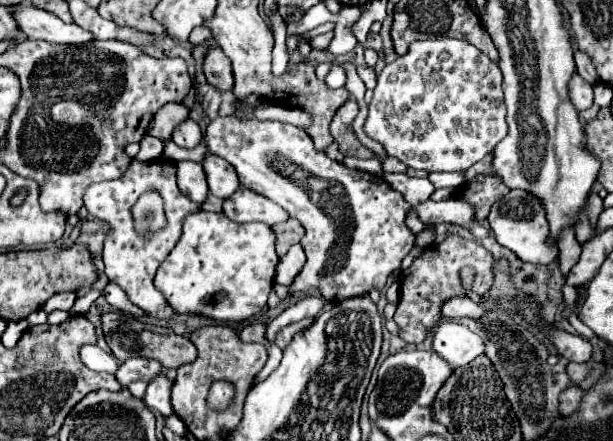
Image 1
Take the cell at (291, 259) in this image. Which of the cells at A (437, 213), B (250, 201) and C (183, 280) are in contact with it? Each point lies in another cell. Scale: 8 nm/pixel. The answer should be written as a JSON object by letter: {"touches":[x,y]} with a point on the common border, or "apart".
{"A":{"touches":[303,264]},"B":"apart","C":{"touches":[275,270]}}

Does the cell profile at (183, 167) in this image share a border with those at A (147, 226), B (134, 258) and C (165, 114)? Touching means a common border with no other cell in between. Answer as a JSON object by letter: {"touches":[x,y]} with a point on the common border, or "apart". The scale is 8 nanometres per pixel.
{"A":"apart","B":{"touches":[181,190]},"C":"apart"}

